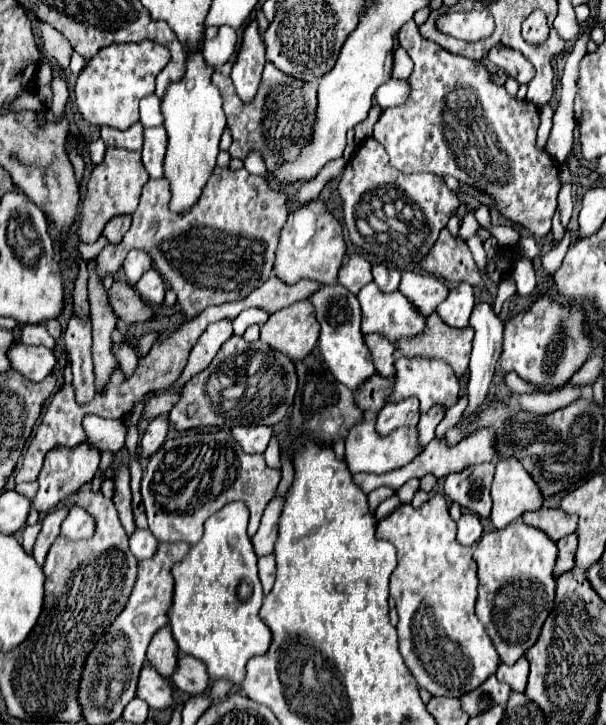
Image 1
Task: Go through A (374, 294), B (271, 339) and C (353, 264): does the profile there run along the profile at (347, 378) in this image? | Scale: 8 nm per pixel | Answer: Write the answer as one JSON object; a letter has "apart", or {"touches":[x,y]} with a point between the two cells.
{"A":{"touches":[360,315]},"B":{"touches":[316,318]},"C":{"touches":[346,288]}}

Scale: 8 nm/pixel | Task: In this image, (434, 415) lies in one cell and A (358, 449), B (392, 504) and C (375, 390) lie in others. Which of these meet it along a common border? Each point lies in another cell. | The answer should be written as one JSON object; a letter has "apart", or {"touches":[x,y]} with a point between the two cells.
{"A":{"touches":[418,437]},"B":"apart","C":"apart"}

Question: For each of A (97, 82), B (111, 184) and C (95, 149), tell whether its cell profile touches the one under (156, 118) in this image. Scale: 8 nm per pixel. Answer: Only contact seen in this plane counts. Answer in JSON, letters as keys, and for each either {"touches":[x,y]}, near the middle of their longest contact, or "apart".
{"A":{"touches":[139,102]},"B":"apart","C":"apart"}

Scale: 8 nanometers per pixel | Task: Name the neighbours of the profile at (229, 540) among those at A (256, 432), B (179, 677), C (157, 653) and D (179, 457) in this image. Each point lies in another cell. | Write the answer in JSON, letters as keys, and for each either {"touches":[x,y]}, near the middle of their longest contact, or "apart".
{"A":"apart","B":{"touches":[201,661]},"C":{"touches":[173,638]},"D":{"touches":[215,513]}}

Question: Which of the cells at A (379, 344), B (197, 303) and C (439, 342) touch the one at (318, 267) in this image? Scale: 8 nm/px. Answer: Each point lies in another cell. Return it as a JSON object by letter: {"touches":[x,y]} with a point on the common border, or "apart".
{"A":"apart","B":{"touches":[277,241]},"C":"apart"}

